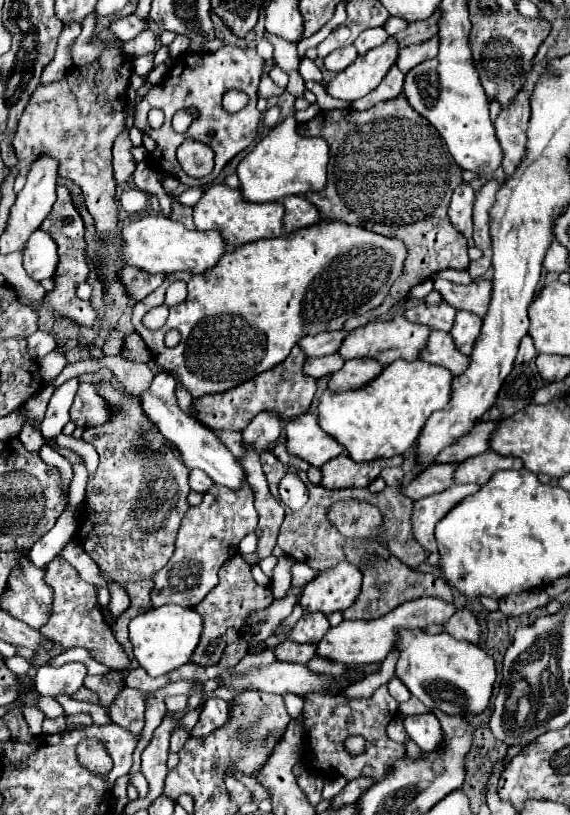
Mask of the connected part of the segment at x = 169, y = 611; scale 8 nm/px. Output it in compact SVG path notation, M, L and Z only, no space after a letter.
M165 604L137 614L129 622L129 640L133 644L135 660L149 676L163 676L189 662L195 646L199 644L199 634L203 630L199 614L193 608L183 608L177 604Z

